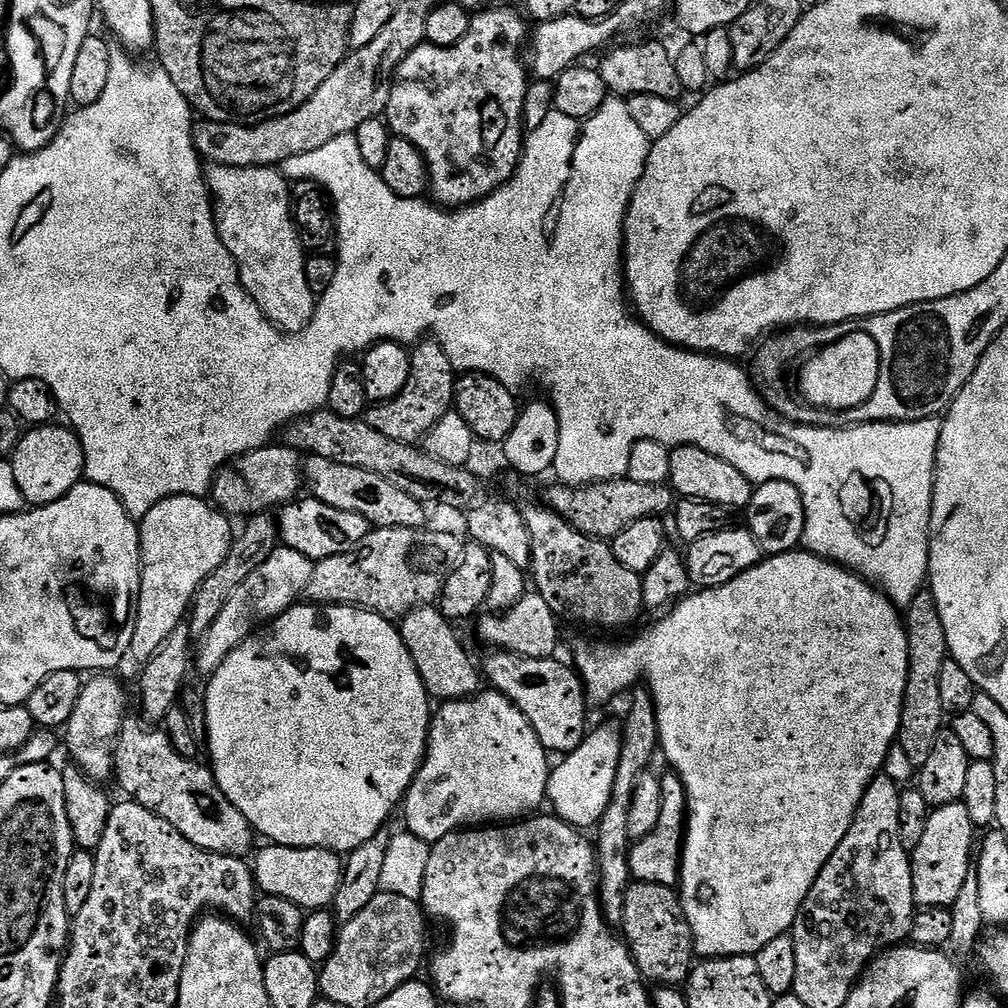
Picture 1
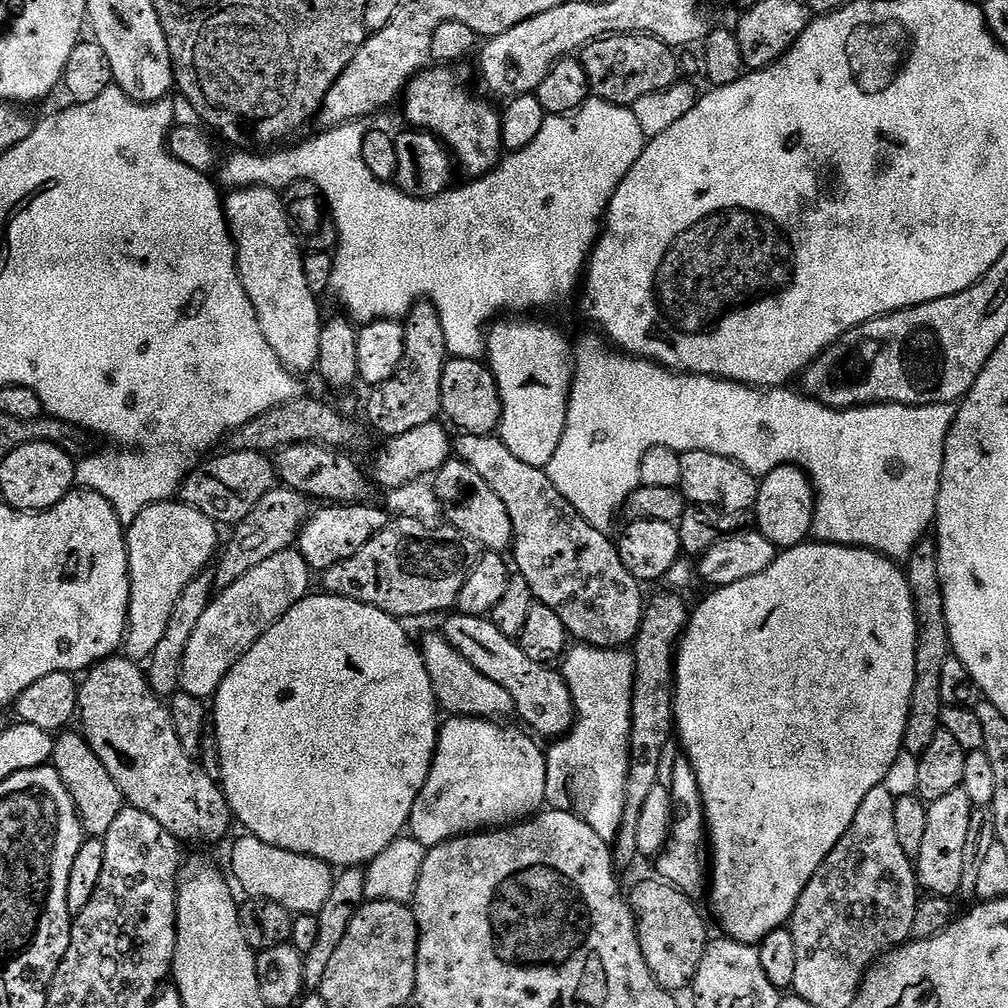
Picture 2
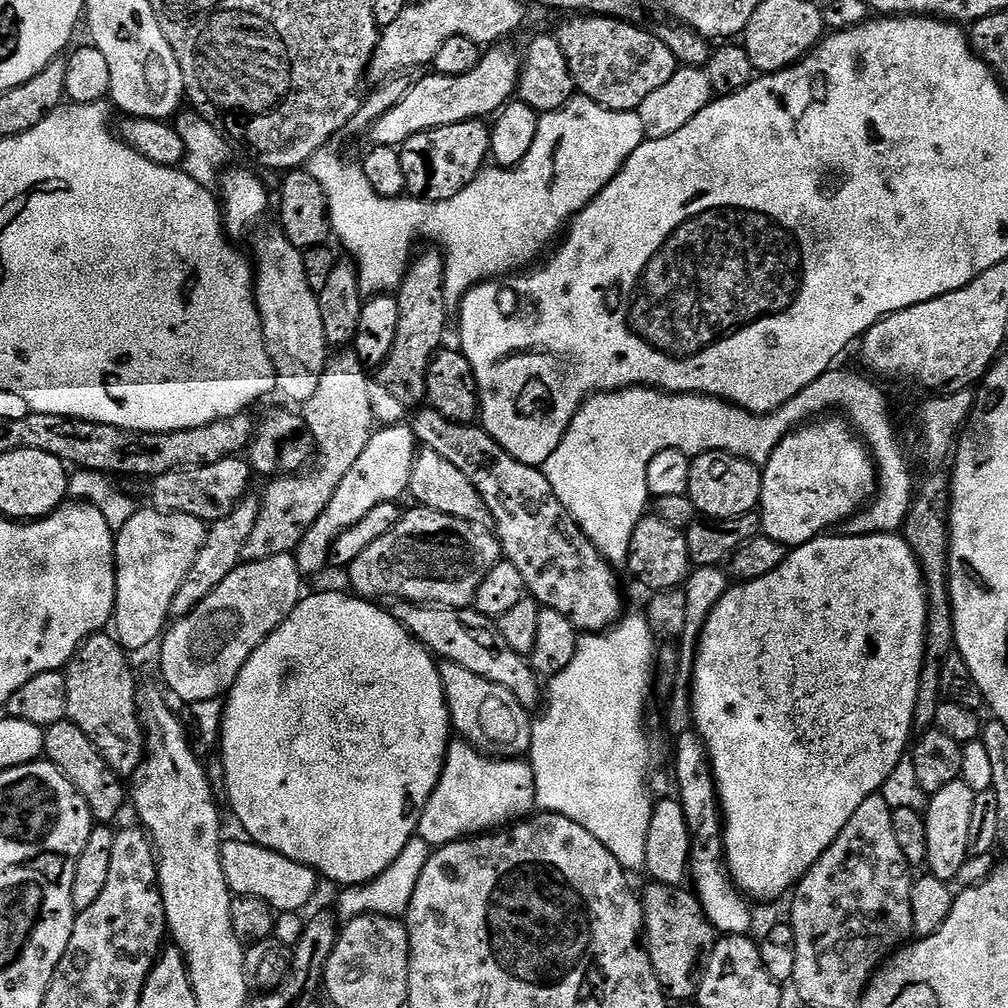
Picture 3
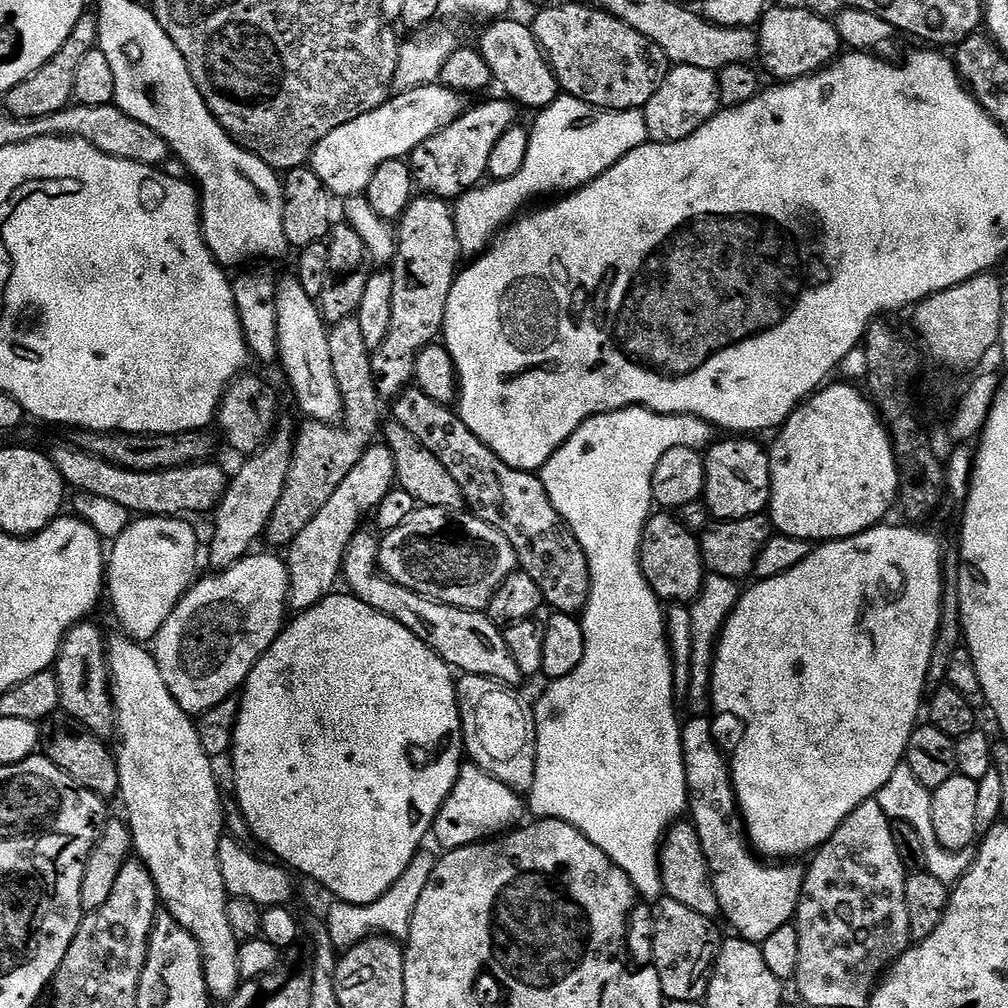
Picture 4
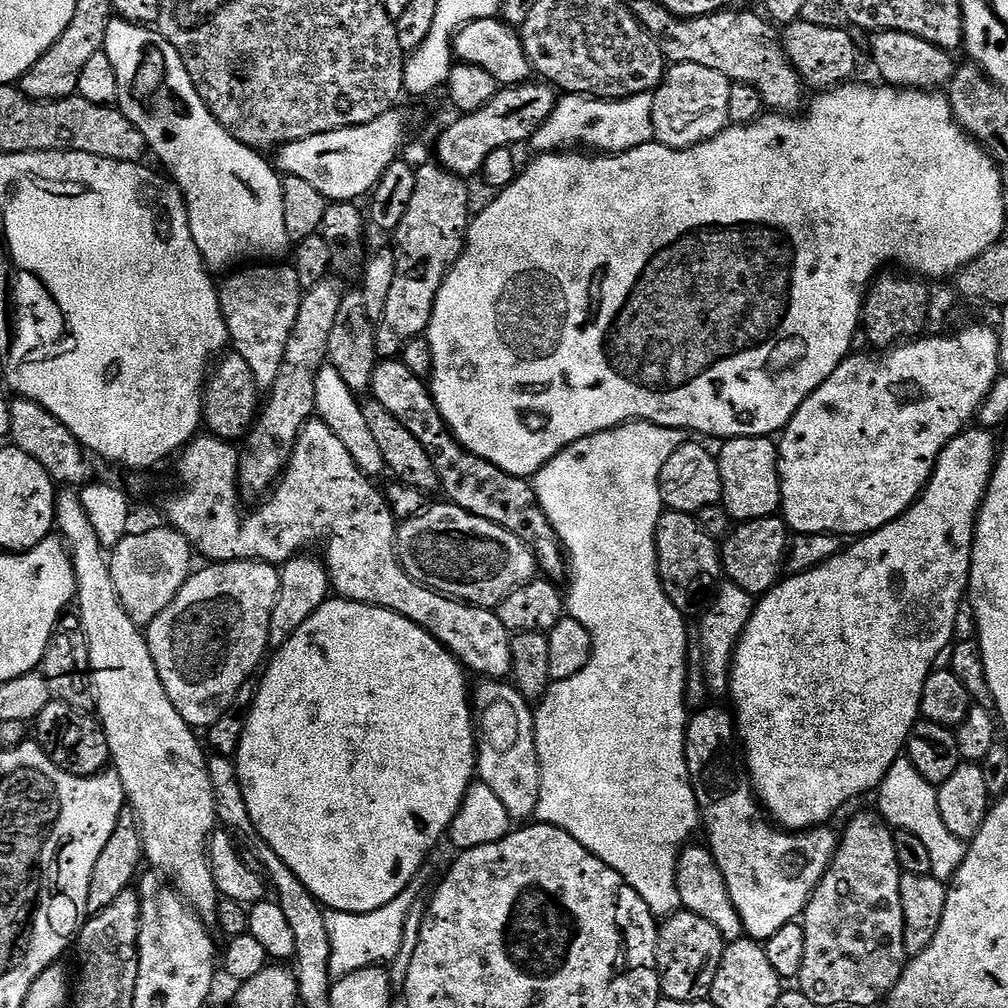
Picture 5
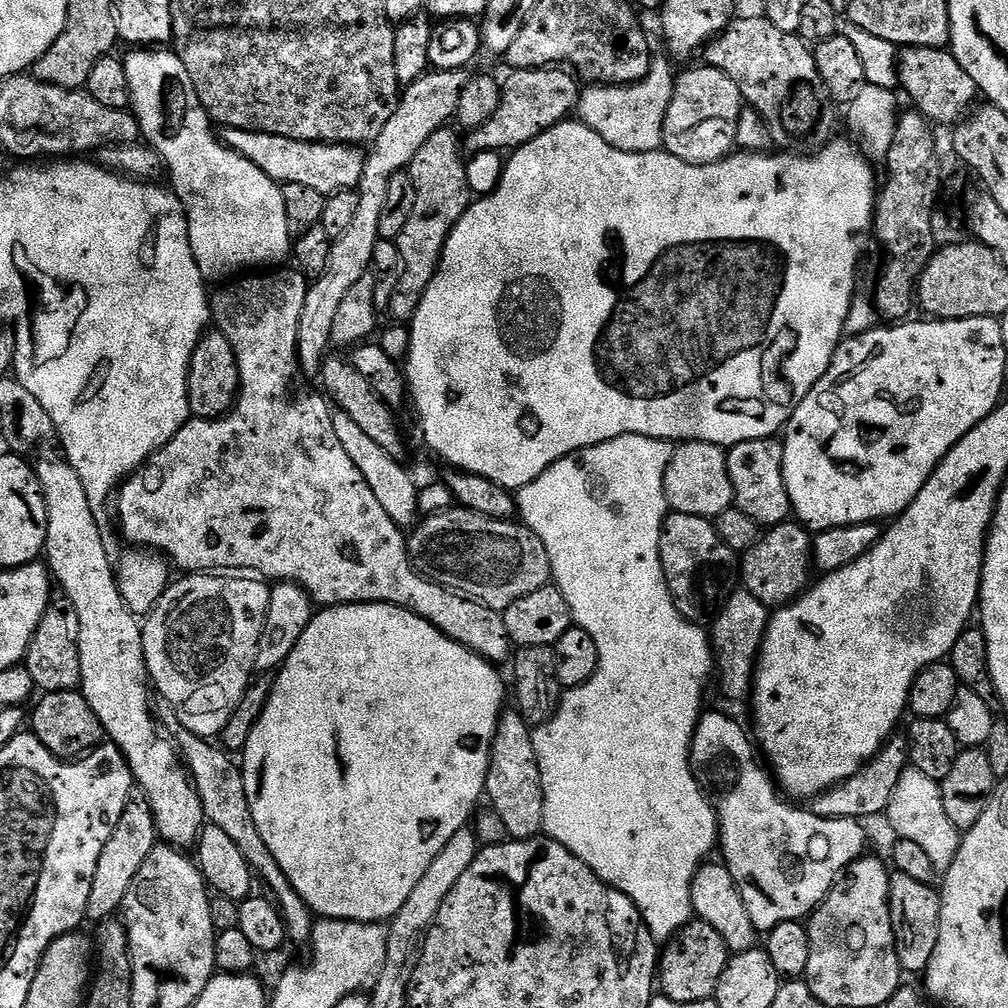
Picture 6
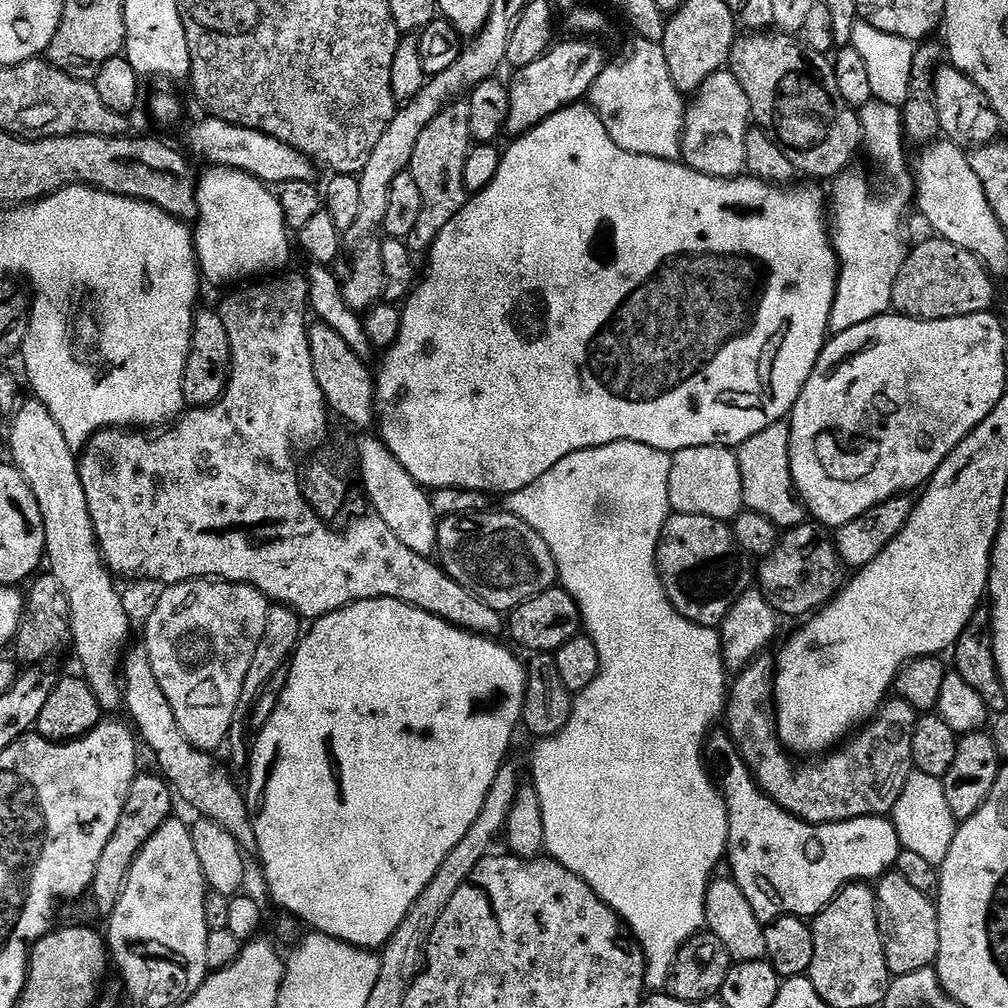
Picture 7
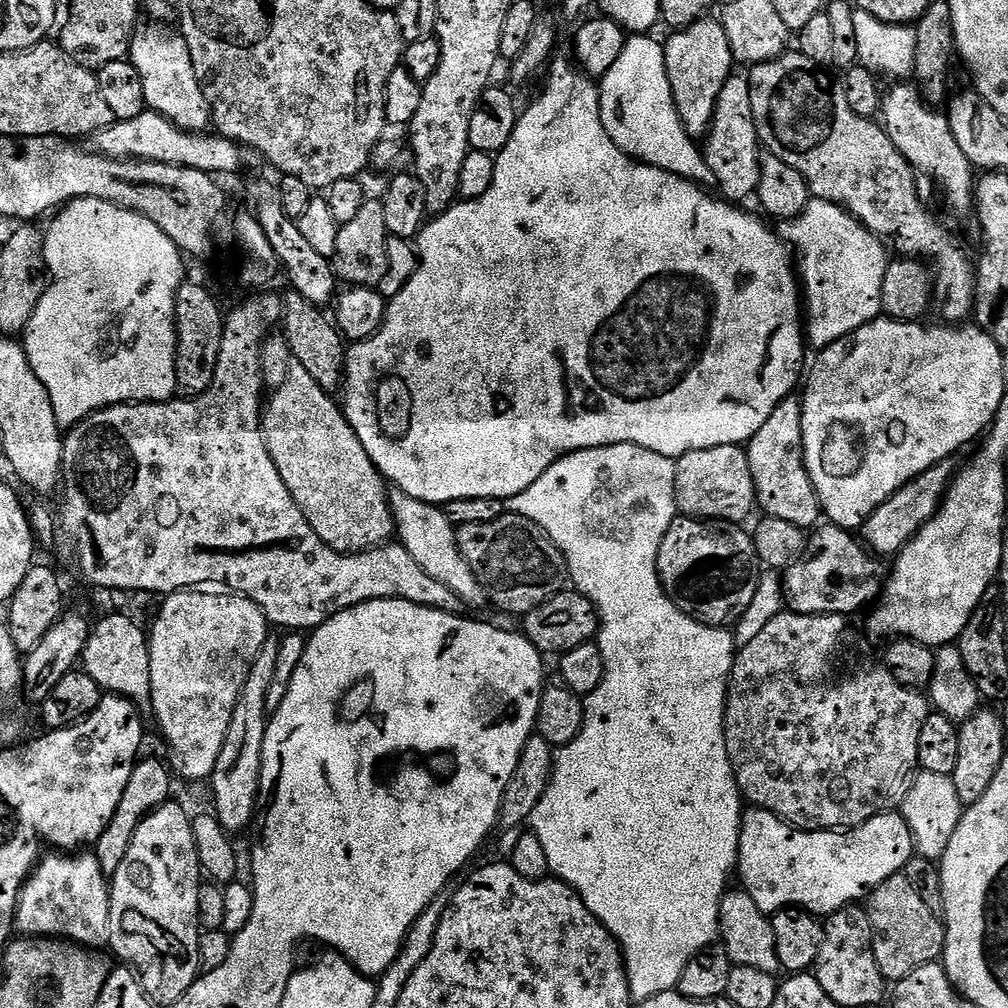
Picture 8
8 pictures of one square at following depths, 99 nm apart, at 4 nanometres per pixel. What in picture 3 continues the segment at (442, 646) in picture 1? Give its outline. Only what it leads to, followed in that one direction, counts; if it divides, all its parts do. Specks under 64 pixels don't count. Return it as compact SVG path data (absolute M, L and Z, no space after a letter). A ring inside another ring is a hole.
M449 660L439 665L453 729L474 748L497 758L520 758L532 750L533 717L506 686L476 676Z

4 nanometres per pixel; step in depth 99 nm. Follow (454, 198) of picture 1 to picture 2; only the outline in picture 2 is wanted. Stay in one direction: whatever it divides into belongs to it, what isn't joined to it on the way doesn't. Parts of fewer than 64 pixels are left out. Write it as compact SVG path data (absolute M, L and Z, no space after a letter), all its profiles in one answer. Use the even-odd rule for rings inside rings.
M429 66L425 68L423 72L420 72L416 76L412 77L412 79L408 81L407 88L405 88L402 93L402 104L404 100L404 116L409 120L410 123L412 123L409 125L411 125L413 129L422 132L430 132L432 135L437 136L438 139L446 145L448 151L452 153L455 163L459 165L459 167L460 164L462 167L464 167L464 172L466 174L465 177L475 178L478 176L485 176L488 172L491 172L492 169L495 168L502 159L502 149L504 148L504 144L503 130L501 128L501 113L499 111L495 112L495 110L492 109L486 101L479 100L479 98L476 96L471 96L471 94L468 93L467 86L464 85L462 81L460 81L460 76L455 72L456 70L457 69L452 66Z

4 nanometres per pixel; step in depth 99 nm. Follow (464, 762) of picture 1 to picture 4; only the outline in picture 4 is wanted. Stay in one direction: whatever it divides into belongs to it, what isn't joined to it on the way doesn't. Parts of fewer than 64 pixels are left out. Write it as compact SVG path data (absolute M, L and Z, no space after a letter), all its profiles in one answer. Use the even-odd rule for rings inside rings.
M468 762L461 767L458 782L454 782L454 790L450 790L446 802L442 802L442 810L438 810L434 840L436 836L444 850L479 844L489 838L499 837L519 825L525 819L524 812L526 816L526 804L521 793L506 786L504 782L498 782L498 778L476 764Z

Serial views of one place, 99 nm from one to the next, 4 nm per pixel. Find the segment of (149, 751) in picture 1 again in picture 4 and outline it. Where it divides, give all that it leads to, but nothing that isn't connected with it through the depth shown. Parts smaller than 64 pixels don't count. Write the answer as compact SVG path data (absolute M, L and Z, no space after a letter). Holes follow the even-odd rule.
M93 622L75 624L67 634L56 656L54 671L58 682L60 707L95 736L108 738L114 732L114 705L110 695L110 673L106 659L106 636Z

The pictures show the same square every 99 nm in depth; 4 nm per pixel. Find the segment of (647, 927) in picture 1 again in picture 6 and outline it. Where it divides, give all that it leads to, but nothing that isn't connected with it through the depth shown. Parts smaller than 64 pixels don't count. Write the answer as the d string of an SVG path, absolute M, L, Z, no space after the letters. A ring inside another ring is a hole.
M693 918L686 926L675 932L659 953L659 991L681 1006L712 1000L716 995L718 978L722 978L722 970L726 970L729 959L728 947L726 942L722 942L718 930L714 930L714 926L706 926L706 922Z

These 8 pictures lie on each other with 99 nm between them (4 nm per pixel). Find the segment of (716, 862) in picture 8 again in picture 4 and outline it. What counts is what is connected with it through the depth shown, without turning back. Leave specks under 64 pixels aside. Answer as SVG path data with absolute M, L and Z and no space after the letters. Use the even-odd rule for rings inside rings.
M623 408L606 414L598 414L590 417L578 430L574 430L571 438L561 446L539 469L540 480L546 486L546 494L550 502L554 502L554 510L568 523L568 528L578 538L582 550L588 559L590 566L590 582L592 589L588 595L588 605L585 606L579 617L580 625L586 638L586 654L582 654L582 662L578 662L578 670L570 670L566 678L558 678L551 681L548 689L540 696L540 701L534 707L534 719L536 721L536 781L532 787L526 804L533 817L545 820L561 820L570 826L574 826L602 854L606 854L616 865L630 878L632 887L641 897L644 896L649 902L655 902L664 896L664 887L660 877L660 845L664 833L685 815L688 807L688 787L686 786L686 770L684 769L684 751L680 741L681 717L676 717L678 707L675 702L674 674L672 673L672 652L668 642L668 630L665 624L665 605L659 596L654 594L652 587L646 582L640 565L640 543L644 527L648 517L653 515L654 501L652 499L652 479L658 462L662 462L662 454L666 450L675 448L695 448L704 450L713 443L714 429L705 420L697 416L663 416L657 412L651 412L649 408Z

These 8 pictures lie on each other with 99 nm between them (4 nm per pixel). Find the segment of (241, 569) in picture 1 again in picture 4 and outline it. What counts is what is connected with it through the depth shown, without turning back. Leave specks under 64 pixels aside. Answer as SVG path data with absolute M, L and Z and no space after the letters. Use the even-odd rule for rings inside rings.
M355 316L331 325L328 329L330 342L330 362L334 370L334 378L338 380L338 390L344 399L343 419L348 420L348 429L343 432L336 424L323 424L317 420L305 419L304 425L298 428L294 436L292 461L286 474L286 484L282 490L282 498L278 498L278 506L274 506L274 514L268 523L266 540L276 550L287 549L288 545L310 526L310 518L330 502L330 494L342 486L342 478L358 466L362 454L373 447L375 438L382 428L380 407L382 401L374 386L372 373L372 352L362 338L362 326L358 326Z

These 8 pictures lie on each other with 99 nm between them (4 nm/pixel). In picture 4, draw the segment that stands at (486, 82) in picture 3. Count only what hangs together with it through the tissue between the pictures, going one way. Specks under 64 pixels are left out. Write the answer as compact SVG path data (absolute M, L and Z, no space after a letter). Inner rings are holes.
M439 82L397 92L389 96L385 104L370 110L370 114L362 114L354 118L354 122L330 130L312 152L311 170L322 178L333 197L351 198L367 193L370 178L374 178L382 162L411 157L414 149L422 146L426 138L434 138L438 130L446 130L450 122L466 111L464 100L465 93L450 90Z

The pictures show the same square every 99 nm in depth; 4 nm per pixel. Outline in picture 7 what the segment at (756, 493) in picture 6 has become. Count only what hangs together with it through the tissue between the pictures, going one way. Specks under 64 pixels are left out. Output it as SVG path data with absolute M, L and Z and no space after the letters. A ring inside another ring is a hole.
M787 423L771 424L766 426L766 430L754 434L754 438L742 442L735 449L738 470L742 470L745 509L770 518L770 522L774 522L781 530L797 528L806 520L804 501L797 493L796 483L790 470L791 437L792 429Z

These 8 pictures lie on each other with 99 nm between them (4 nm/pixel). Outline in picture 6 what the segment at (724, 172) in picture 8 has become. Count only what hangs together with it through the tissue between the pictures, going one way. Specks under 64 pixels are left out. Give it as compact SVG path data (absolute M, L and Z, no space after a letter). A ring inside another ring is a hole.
M699 66L675 77L664 123L663 151L691 164L713 164L725 160L736 148L740 91L722 70Z

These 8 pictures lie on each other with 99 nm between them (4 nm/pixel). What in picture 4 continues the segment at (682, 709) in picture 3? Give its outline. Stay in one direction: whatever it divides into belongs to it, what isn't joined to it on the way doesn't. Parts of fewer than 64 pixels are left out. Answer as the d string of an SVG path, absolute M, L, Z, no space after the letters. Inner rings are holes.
M709 573L703 582L699 598L689 607L692 618L691 680L686 710L693 716L705 716L711 711L712 668L716 645L728 616L739 600L740 586L737 581Z

